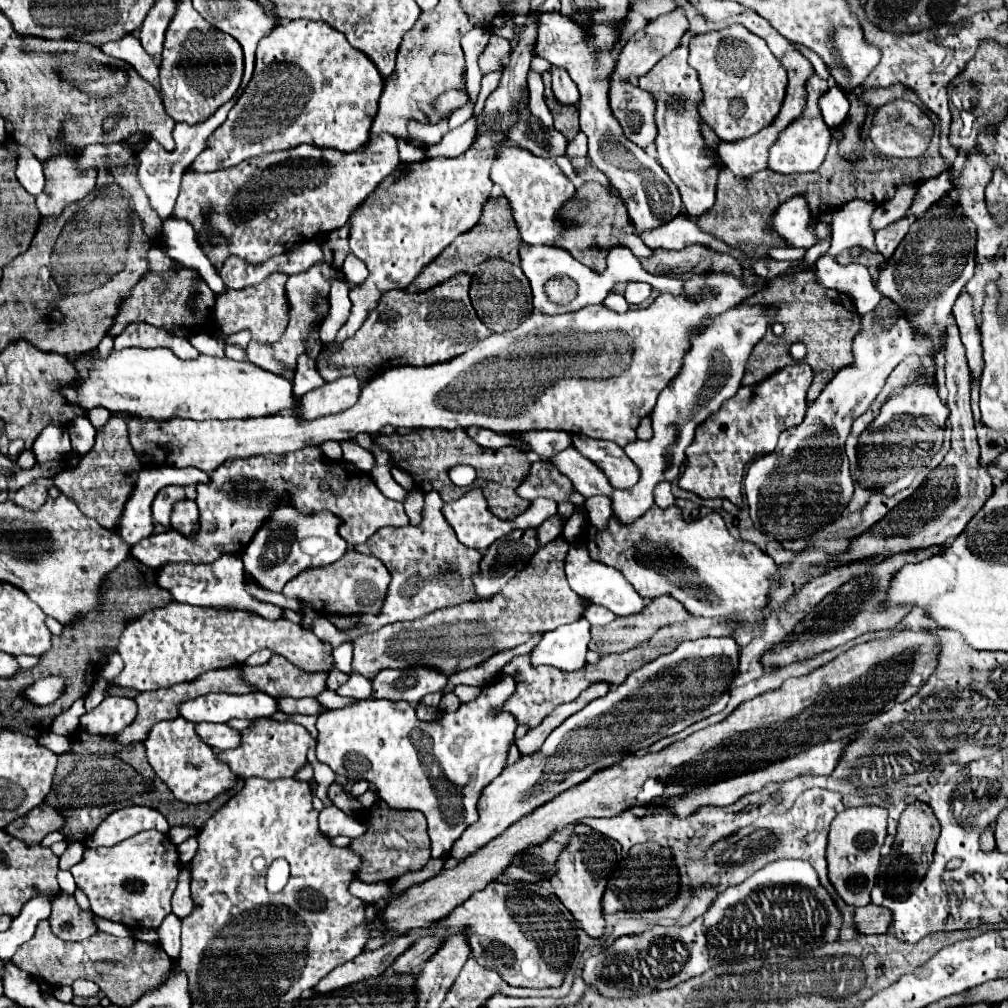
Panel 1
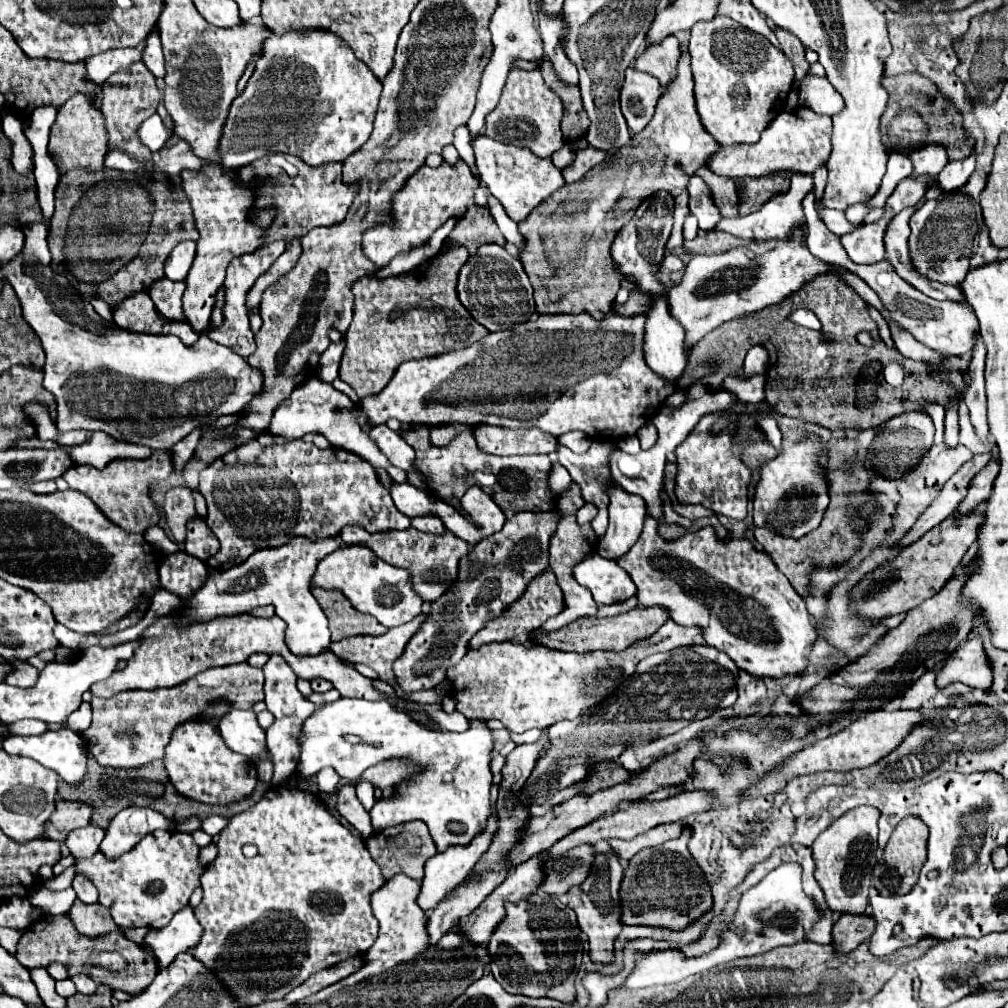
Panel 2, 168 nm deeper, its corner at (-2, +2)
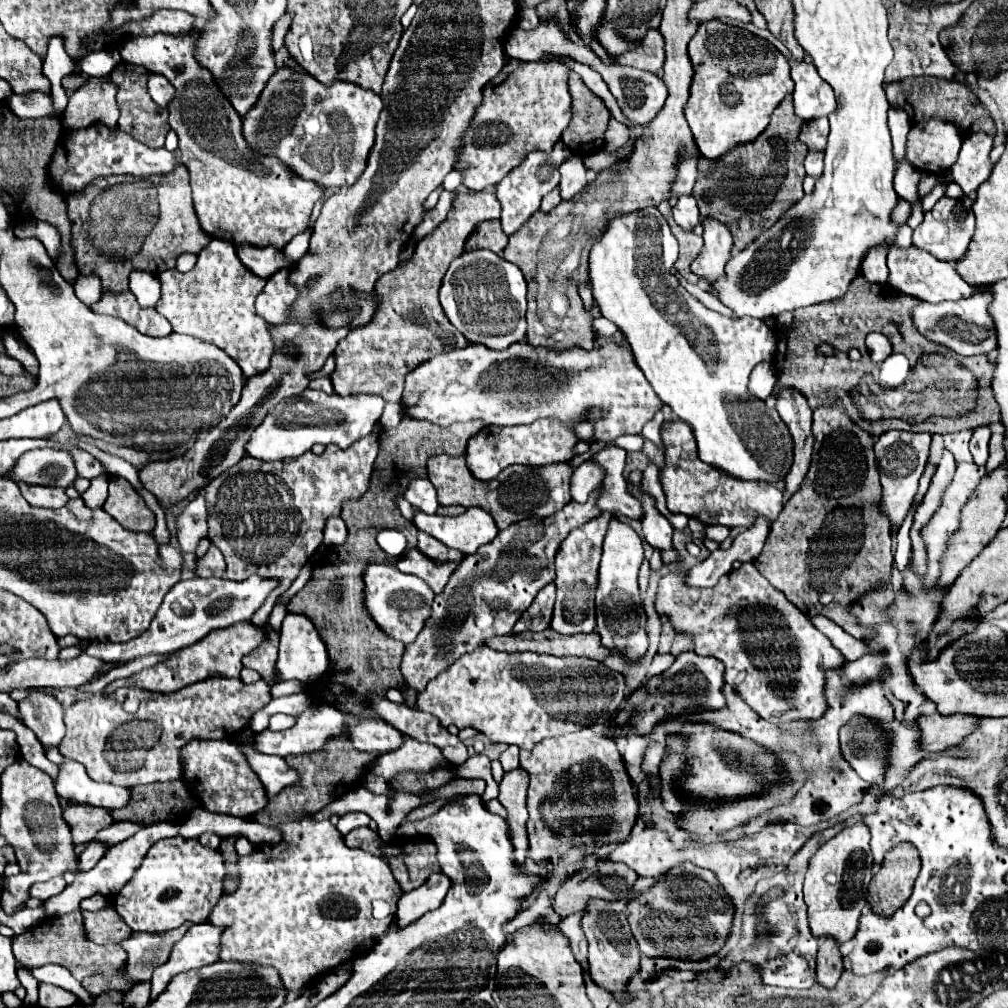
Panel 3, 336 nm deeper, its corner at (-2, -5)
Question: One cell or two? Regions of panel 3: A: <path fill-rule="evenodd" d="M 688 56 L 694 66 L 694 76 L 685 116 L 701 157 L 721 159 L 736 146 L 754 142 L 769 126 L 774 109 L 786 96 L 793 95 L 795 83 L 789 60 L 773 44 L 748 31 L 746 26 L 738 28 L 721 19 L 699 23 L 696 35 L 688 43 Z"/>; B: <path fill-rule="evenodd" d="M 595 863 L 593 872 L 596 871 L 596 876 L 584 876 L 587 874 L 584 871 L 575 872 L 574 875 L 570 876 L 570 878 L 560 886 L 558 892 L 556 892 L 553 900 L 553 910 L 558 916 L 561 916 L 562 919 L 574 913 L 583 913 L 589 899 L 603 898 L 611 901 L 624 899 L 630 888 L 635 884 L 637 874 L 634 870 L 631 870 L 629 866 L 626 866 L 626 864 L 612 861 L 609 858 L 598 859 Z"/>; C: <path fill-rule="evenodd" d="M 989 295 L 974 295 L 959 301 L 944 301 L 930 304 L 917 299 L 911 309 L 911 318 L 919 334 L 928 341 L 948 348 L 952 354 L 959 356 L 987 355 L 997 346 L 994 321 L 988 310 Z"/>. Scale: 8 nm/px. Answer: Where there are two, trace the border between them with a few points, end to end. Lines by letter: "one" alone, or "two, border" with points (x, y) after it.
A: one
B: one
C: one

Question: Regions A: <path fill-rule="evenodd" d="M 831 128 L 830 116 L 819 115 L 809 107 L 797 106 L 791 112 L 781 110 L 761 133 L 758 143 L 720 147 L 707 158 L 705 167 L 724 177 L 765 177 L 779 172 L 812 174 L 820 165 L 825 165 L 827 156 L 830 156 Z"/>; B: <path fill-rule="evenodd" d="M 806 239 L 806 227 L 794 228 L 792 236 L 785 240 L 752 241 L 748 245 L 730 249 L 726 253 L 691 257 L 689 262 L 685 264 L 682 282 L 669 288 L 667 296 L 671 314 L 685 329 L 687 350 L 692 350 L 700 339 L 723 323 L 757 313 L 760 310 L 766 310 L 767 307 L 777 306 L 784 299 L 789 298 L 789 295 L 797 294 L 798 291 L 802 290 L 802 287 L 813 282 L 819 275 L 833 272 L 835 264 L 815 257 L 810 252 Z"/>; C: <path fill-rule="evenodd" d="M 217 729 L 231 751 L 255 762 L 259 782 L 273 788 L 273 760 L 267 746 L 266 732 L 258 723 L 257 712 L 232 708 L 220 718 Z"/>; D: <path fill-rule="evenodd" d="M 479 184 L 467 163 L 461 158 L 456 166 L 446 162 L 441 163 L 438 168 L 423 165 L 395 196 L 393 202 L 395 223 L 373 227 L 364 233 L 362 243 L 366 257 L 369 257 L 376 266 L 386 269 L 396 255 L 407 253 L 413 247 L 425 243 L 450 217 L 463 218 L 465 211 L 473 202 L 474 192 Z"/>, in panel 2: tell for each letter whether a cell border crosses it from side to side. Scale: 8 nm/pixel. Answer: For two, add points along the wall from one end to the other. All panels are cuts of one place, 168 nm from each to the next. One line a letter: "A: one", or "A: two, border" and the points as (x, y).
A: one
B: one
C: one
D: one

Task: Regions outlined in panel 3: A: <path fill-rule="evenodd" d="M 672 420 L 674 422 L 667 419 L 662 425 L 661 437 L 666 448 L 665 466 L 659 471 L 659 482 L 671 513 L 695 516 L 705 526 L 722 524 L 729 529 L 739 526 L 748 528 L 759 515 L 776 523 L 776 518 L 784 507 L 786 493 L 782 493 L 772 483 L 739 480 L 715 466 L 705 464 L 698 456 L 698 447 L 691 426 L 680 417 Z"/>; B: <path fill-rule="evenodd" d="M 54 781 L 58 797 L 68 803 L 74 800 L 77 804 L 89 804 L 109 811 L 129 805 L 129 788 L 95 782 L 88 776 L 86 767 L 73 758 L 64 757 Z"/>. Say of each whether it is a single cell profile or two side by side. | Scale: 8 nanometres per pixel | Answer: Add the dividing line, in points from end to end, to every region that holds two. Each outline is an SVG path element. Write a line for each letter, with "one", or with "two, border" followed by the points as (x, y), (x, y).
A: one
B: one

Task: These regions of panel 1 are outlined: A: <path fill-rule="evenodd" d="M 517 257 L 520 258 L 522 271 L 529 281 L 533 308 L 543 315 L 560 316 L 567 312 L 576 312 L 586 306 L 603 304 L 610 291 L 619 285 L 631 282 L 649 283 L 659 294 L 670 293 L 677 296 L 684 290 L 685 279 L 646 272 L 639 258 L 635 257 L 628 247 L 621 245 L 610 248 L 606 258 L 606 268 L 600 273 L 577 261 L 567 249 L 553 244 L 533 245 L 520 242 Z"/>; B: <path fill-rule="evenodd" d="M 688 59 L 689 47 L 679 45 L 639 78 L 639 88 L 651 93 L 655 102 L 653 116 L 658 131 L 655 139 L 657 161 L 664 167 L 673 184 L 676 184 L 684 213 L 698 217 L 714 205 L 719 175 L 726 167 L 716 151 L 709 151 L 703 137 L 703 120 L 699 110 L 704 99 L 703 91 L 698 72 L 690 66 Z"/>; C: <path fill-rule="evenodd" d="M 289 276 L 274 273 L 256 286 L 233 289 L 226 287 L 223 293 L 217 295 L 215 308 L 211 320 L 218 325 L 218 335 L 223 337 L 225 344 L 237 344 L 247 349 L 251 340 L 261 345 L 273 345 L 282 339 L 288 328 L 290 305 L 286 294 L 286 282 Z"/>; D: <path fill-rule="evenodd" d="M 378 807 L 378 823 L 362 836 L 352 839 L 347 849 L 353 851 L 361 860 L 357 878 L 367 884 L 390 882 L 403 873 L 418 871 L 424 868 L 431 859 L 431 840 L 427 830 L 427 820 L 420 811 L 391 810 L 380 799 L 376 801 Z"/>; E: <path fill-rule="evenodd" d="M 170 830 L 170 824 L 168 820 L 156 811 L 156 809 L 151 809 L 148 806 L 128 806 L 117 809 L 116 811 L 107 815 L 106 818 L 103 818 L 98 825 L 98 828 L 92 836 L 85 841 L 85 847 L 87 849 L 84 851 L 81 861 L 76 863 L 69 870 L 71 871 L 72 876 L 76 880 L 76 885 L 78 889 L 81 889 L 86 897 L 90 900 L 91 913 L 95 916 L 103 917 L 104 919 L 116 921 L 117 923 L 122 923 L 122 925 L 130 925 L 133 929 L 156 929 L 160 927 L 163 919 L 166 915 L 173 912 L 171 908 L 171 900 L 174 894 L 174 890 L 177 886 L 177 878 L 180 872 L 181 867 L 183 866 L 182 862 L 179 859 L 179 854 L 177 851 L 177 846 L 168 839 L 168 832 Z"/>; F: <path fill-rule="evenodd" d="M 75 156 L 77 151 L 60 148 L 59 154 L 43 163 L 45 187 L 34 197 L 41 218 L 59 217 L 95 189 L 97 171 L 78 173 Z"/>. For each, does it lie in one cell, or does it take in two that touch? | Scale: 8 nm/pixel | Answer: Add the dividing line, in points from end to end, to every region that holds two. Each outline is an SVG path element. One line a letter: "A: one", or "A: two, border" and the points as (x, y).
A: one
B: one
C: two, border (223, 337), (245, 328), (252, 339)
D: one
E: two, border (166, 834), (158, 830), (146, 829), (128, 836), (112, 846), (87, 848)
F: one

